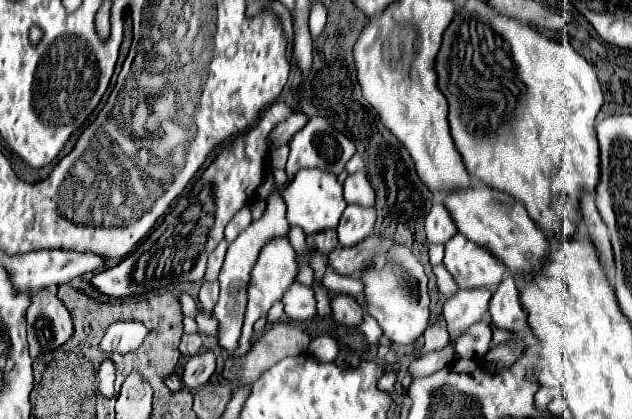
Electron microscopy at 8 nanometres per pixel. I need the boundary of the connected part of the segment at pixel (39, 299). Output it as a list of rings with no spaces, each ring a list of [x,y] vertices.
[[[45,288],[37,292],[27,310],[27,342],[31,358],[59,348],[71,334],[73,322],[69,310],[57,298],[55,290]]]

